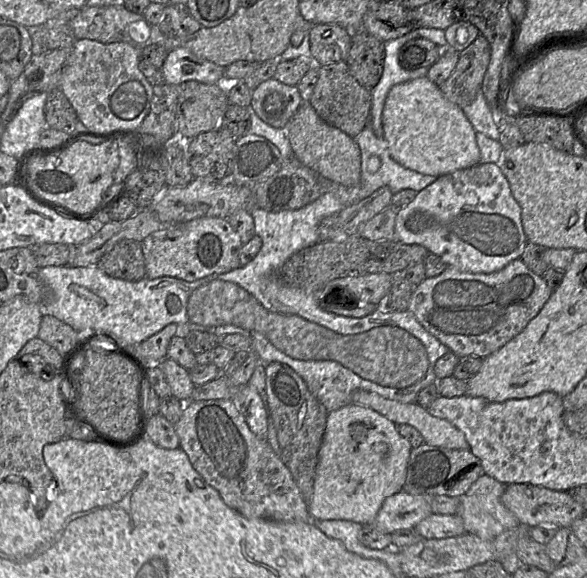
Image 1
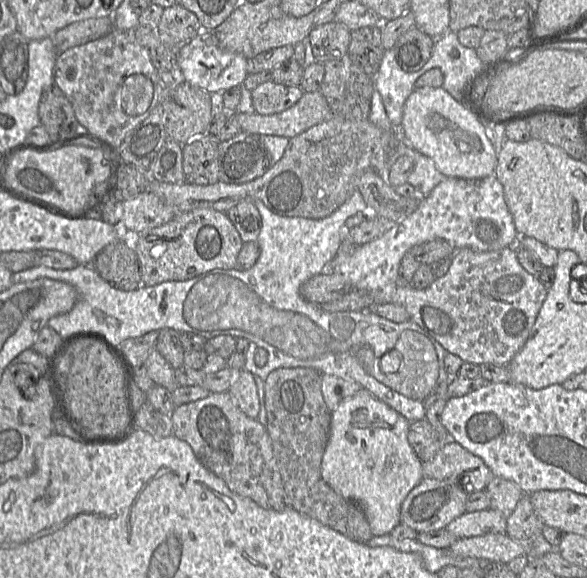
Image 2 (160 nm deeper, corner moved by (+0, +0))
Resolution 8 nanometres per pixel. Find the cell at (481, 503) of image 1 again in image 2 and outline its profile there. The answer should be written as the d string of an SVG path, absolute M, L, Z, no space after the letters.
M498 476L489 482L485 490L490 495L489 509L499 511L506 518L514 511L518 501L524 495L516 483Z

